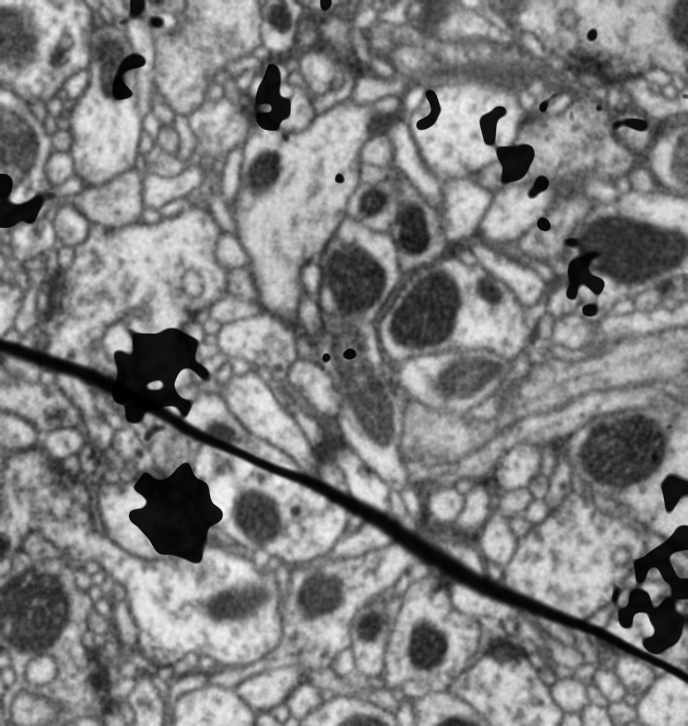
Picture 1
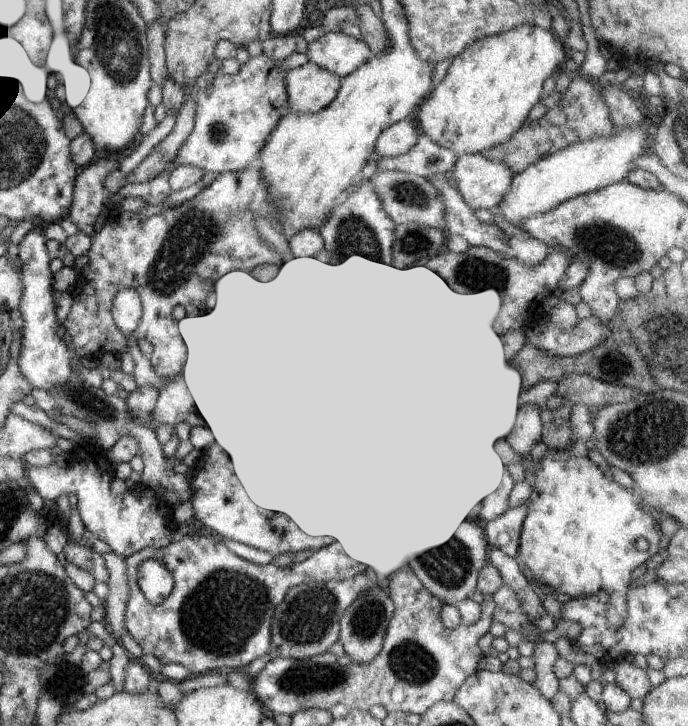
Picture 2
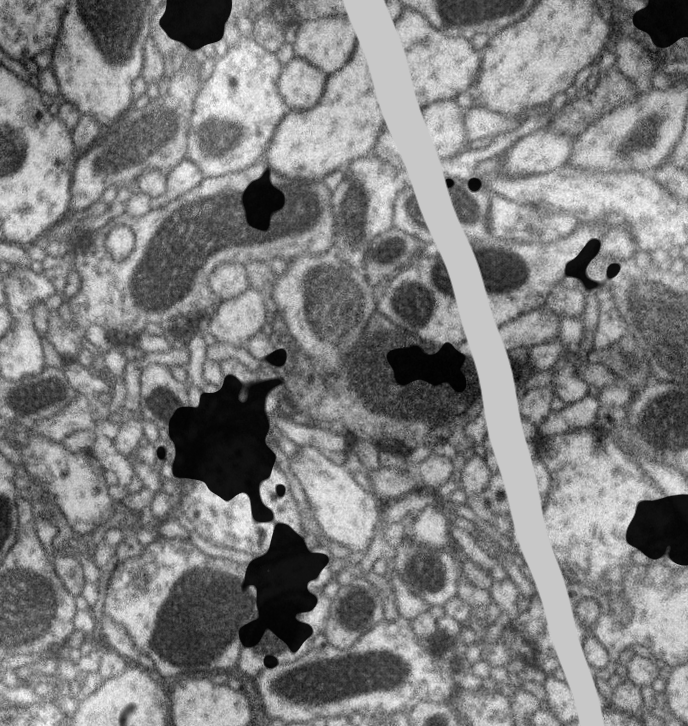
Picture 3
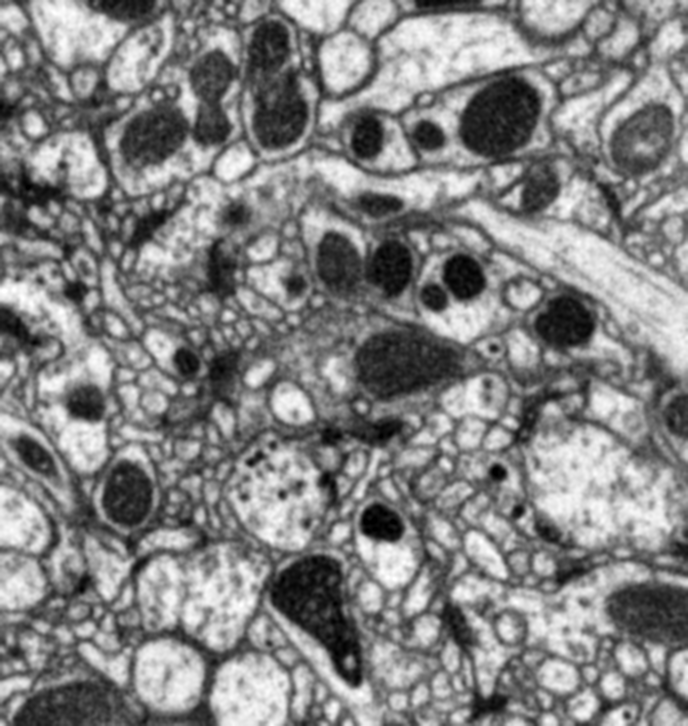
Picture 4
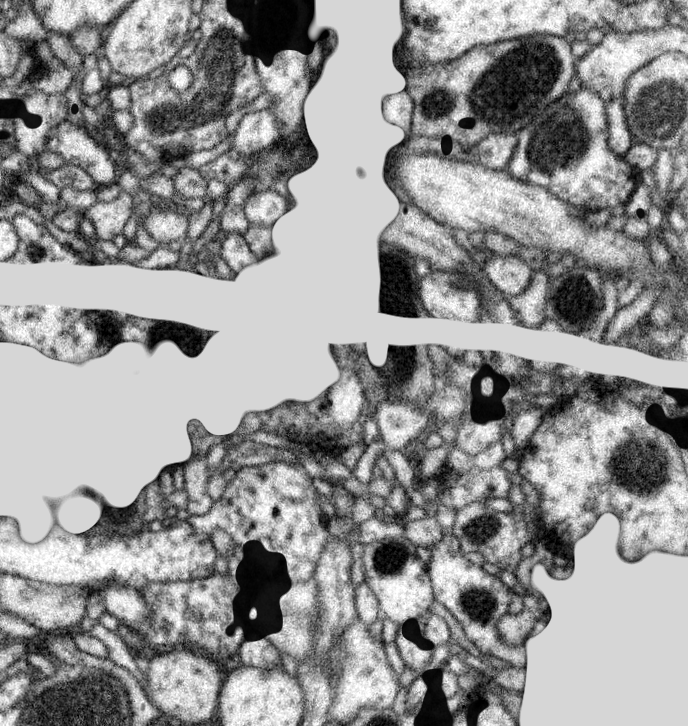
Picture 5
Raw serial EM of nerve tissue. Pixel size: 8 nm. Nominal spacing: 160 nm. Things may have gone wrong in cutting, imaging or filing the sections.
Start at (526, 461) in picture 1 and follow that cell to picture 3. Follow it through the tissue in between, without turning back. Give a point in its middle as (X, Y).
(538, 405)

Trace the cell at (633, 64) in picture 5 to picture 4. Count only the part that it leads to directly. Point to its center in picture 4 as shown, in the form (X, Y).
(577, 119)

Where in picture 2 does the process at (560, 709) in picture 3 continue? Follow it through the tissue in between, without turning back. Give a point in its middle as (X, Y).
(587, 713)

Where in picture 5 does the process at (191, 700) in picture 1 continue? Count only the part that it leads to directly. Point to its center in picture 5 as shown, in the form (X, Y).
(261, 712)

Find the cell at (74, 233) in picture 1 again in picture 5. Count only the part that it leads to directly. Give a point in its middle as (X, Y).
(169, 125)

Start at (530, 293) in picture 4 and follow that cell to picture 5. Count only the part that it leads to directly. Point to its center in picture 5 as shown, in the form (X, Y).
(511, 277)

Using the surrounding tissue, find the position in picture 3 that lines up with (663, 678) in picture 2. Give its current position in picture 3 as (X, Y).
(673, 675)

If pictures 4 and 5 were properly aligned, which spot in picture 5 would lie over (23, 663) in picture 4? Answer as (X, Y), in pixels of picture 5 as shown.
(21, 675)

